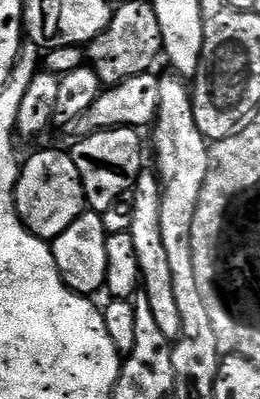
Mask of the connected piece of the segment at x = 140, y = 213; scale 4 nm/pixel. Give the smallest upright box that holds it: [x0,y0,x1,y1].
[131,169,182,340]

